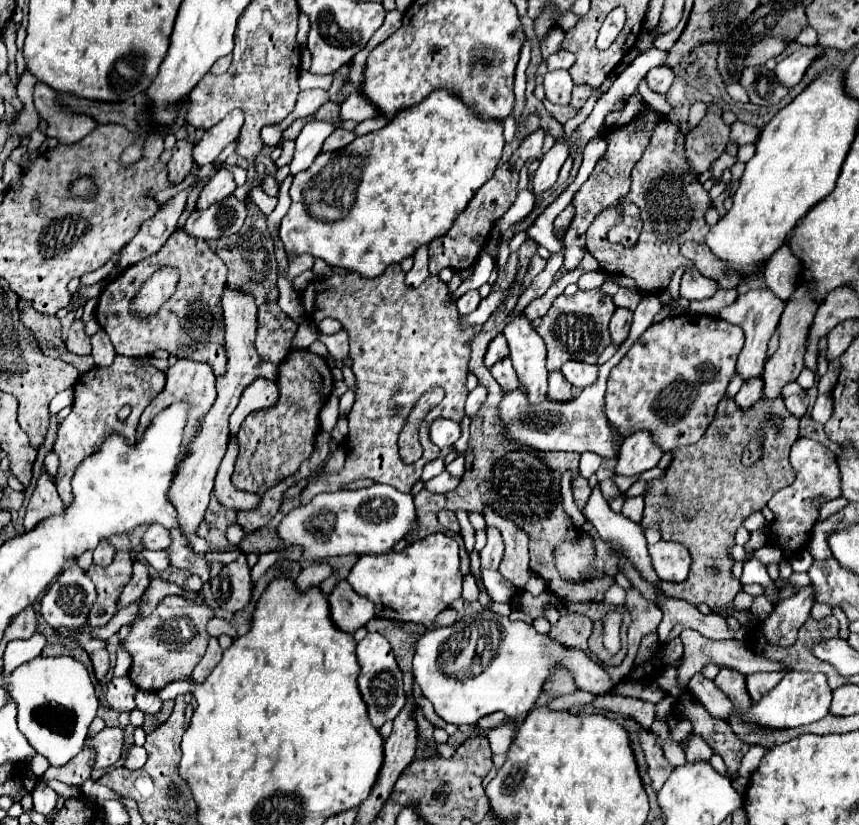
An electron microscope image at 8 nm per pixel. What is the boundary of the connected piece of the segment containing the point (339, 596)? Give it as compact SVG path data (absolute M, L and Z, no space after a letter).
M340 581L330 593L328 601L332 619L342 631L354 633L374 617L374 603L368 597L356 593L348 581Z

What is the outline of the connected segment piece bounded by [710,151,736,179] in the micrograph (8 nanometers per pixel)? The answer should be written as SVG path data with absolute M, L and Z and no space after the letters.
M724 151L724 153L712 163L712 167L710 167L712 177L714 177L714 179L720 179L722 171L724 171L724 169L730 169L734 163L736 163L736 157L732 157L732 155L728 155L728 153Z

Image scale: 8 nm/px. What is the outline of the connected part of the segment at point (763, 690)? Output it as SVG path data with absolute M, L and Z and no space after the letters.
M784 671L748 675L746 685L748 685L748 693L750 693L752 701L760 701L768 691L772 691L772 687L776 687L780 683L782 677L784 677Z

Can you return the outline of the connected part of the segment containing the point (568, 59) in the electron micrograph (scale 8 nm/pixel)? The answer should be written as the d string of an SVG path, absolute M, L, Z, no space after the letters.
M560 49L558 53L550 55L550 57L546 59L546 63L548 63L548 69L570 69L572 63L574 63L574 59L576 59L576 57L574 57L572 53Z

